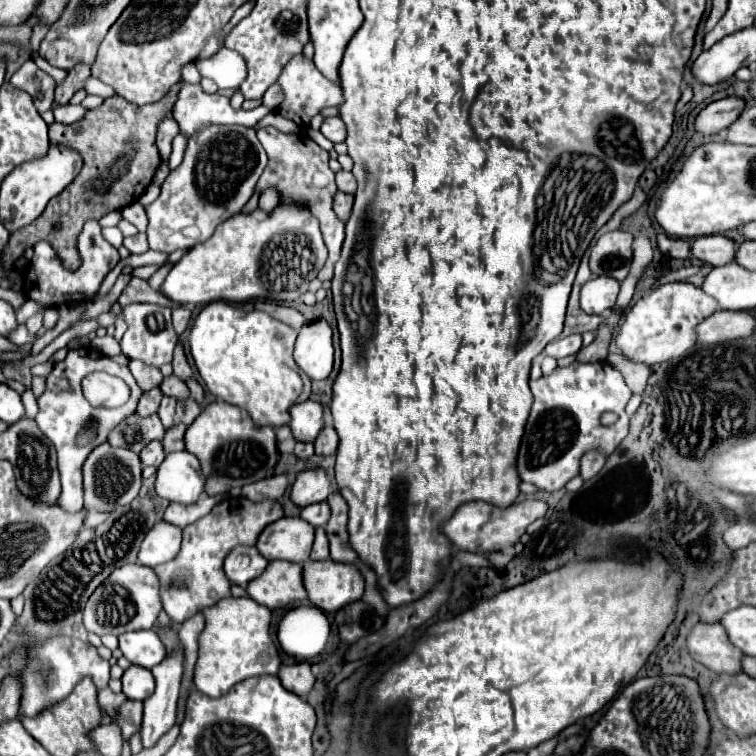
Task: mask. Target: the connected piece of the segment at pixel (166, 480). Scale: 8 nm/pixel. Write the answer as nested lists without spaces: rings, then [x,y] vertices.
[[[187,450],[167,454],[157,468],[155,492],[169,502],[193,504],[203,494],[203,486],[205,478],[199,460]]]

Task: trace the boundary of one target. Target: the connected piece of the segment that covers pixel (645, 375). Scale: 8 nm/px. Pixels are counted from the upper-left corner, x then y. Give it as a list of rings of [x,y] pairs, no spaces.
[[[609,354],[607,362],[621,372],[633,394],[641,395],[644,392],[651,370],[647,364],[631,362],[623,354]]]

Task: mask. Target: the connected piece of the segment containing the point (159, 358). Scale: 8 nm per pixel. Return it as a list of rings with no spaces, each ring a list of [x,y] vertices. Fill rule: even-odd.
[[[129,304],[123,308],[123,314],[127,322],[127,332],[123,334],[121,350],[129,358],[143,360],[145,364],[155,368],[161,368],[163,364],[173,360],[173,348],[179,338],[171,326],[171,308],[159,304]]]

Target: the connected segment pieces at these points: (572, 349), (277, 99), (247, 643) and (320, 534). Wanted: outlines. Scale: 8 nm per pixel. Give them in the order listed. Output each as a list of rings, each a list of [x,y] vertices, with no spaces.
[[[571,334],[567,338],[561,338],[561,340],[551,342],[545,348],[545,354],[547,356],[553,356],[553,358],[565,358],[565,356],[577,354],[579,350],[581,350],[581,334]]]
[[[273,84],[273,86],[265,92],[265,96],[263,96],[263,106],[267,106],[271,112],[275,112],[275,110],[279,108],[281,100],[283,100],[281,86],[279,86],[279,84]]]
[[[225,598],[215,606],[203,610],[205,628],[199,634],[199,658],[195,664],[195,688],[211,698],[219,698],[229,692],[237,682],[261,676],[277,674],[281,660],[277,648],[269,638],[271,610],[257,604],[253,598]]]
[[[315,528],[315,544],[311,550],[309,560],[327,560],[329,558],[329,544],[323,528]]]

